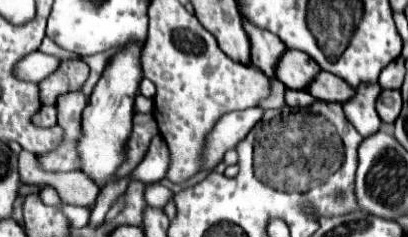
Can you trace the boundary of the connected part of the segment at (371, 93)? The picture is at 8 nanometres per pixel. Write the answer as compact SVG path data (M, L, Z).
M365 83L357 87L357 97L353 97L353 101L345 101L343 105L347 119L363 137L377 133L381 127L381 119L377 117L375 111L379 93L381 93L379 83Z

